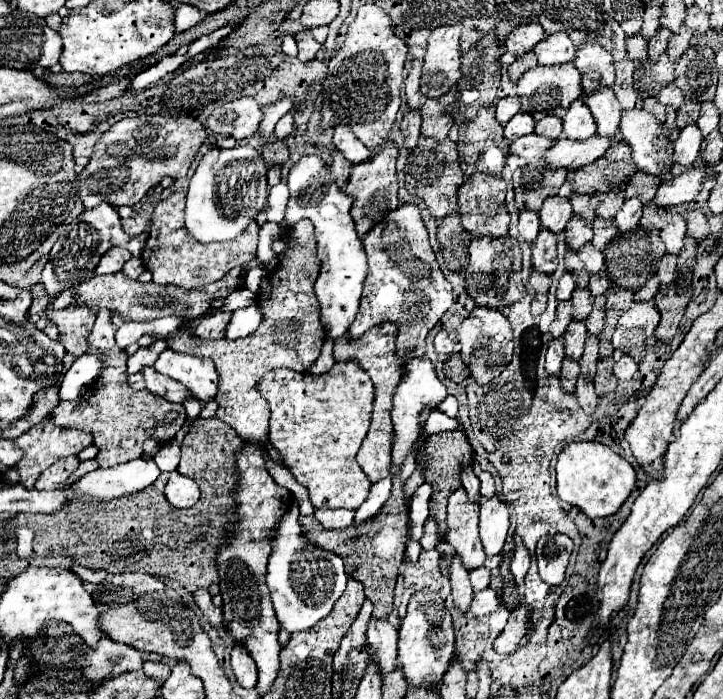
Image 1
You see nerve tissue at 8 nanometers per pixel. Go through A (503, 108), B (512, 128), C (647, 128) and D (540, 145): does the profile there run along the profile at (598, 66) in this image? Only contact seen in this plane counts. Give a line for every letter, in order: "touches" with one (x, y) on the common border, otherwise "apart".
A: apart
B: apart
C: apart
D: apart

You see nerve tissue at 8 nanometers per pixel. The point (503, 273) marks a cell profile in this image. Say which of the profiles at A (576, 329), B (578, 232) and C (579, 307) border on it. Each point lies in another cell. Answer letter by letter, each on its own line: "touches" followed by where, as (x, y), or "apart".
A: apart
B: apart
C: apart

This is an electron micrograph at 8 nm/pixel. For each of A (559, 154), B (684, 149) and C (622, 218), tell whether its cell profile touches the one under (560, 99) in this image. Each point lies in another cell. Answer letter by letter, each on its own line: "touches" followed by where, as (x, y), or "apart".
A: apart
B: apart
C: apart

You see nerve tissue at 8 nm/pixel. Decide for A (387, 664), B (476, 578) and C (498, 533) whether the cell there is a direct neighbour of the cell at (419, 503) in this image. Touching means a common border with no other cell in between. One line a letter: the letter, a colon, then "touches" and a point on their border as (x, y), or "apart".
A: apart
B: apart
C: apart

